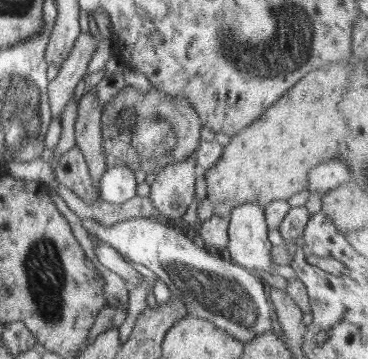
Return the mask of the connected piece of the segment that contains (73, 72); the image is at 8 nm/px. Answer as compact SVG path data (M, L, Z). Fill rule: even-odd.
M89 31L81 33L58 74L47 84L52 120L61 116L65 105L73 98L74 89L83 79L99 41Z

